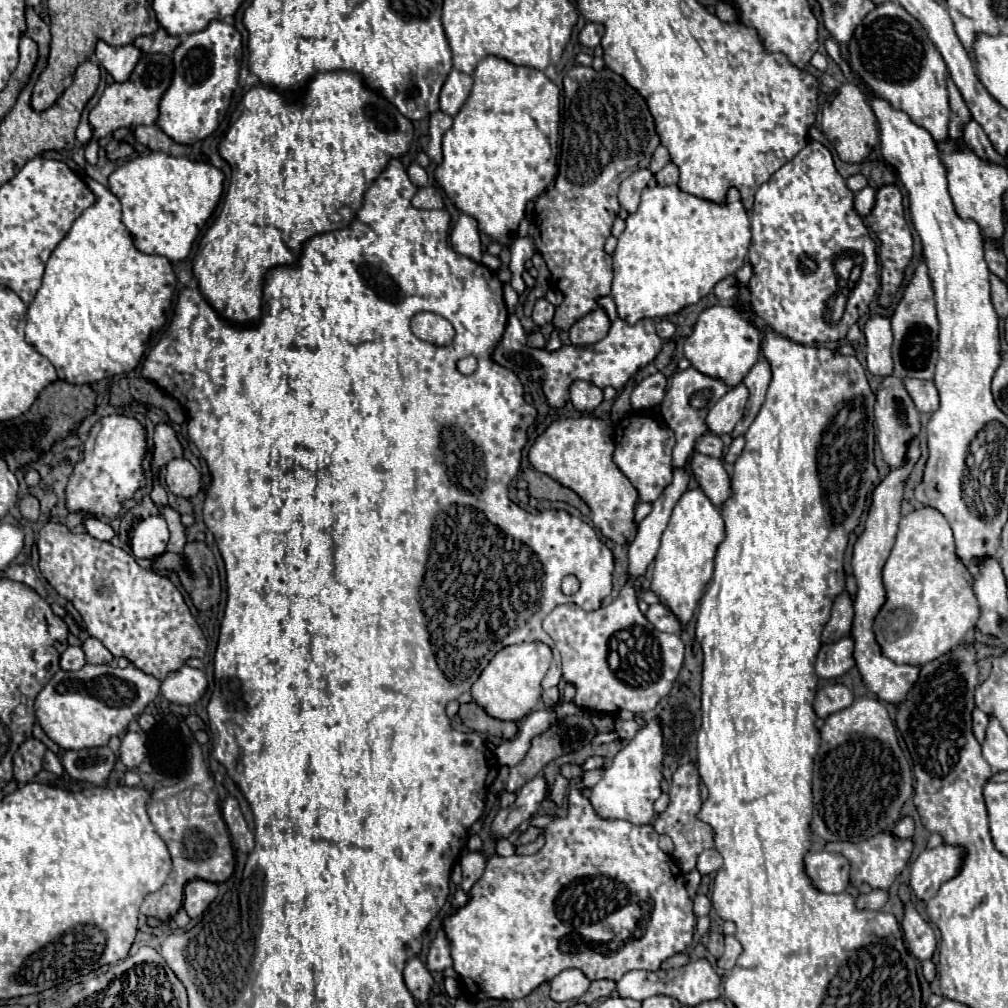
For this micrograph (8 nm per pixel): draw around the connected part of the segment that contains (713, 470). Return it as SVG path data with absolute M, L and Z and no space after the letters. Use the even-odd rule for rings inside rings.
M694 453L690 457L690 469L700 485L700 489L706 493L706 497L716 505L722 507L722 503L730 497L730 477L724 471L722 459L706 457L702 453Z

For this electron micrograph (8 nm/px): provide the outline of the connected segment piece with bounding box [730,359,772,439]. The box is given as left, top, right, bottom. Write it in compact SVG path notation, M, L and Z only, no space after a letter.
M760 359L760 361L750 369L750 373L746 375L744 385L746 385L748 391L750 391L750 399L748 399L748 403L746 403L746 407L744 407L744 417L738 421L738 425L736 425L736 427L732 429L732 433L730 433L732 439L744 435L744 433L748 431L748 427L752 425L754 417L758 415L758 411L760 411L760 407L762 407L762 403L764 403L764 397L766 397L766 389L768 389L768 385L770 385L770 379L772 379L772 375L770 375L770 365L768 365L766 359Z

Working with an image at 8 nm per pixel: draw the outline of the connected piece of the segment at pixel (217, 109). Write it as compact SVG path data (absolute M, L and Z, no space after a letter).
M214 19L214 21L210 21L210 25L206 29L184 37L182 43L178 45L178 49L174 51L174 67L176 69L174 69L172 85L160 101L160 117L156 123L162 127L162 131L168 137L172 137L176 143L186 143L186 145L192 145L192 143L202 141L208 135L212 135L218 129L218 125L224 119L226 109L230 105L234 87L238 83L240 59L242 59L242 35L230 23Z

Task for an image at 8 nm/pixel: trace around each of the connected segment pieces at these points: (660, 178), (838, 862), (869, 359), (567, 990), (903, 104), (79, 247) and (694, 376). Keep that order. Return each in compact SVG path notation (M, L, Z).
M668 163L664 169L660 169L656 173L656 183L658 185L676 185L678 183L678 177L680 177L678 167L674 163Z
M810 851L804 863L816 889L824 893L842 893L850 883L850 863L840 853Z
M870 317L864 325L866 367L874 377L892 375L892 331L886 317Z
M566 969L558 973L550 983L550 997L558 1003L580 999L590 987L590 981L580 969Z
M892 1L876 5L856 27L850 41L850 65L866 85L870 85L896 109L906 111L910 119L924 127L936 141L946 139L950 123L946 91L948 69L922 25L910 17L906 9Z
M86 179L96 203L88 207L72 225L68 235L52 251L42 287L28 307L26 341L56 367L58 379L84 385L110 375L132 371L146 347L150 335L166 321L166 308L173 307L172 295L176 289L176 275L172 265L162 255L146 255L134 247L130 231L122 223L122 209L118 197L108 187L94 179Z
M688 367L686 371L678 371L672 377L670 389L666 391L666 397L662 401L662 417L664 417L666 425L676 435L676 447L674 447L674 453L672 453L672 465L676 469L684 469L686 467L686 461L688 461L688 457L694 451L694 441L708 431L706 423L704 423L706 421L706 413L728 391L730 391L730 387L724 385L720 379L712 379L708 375L702 375L694 367Z

